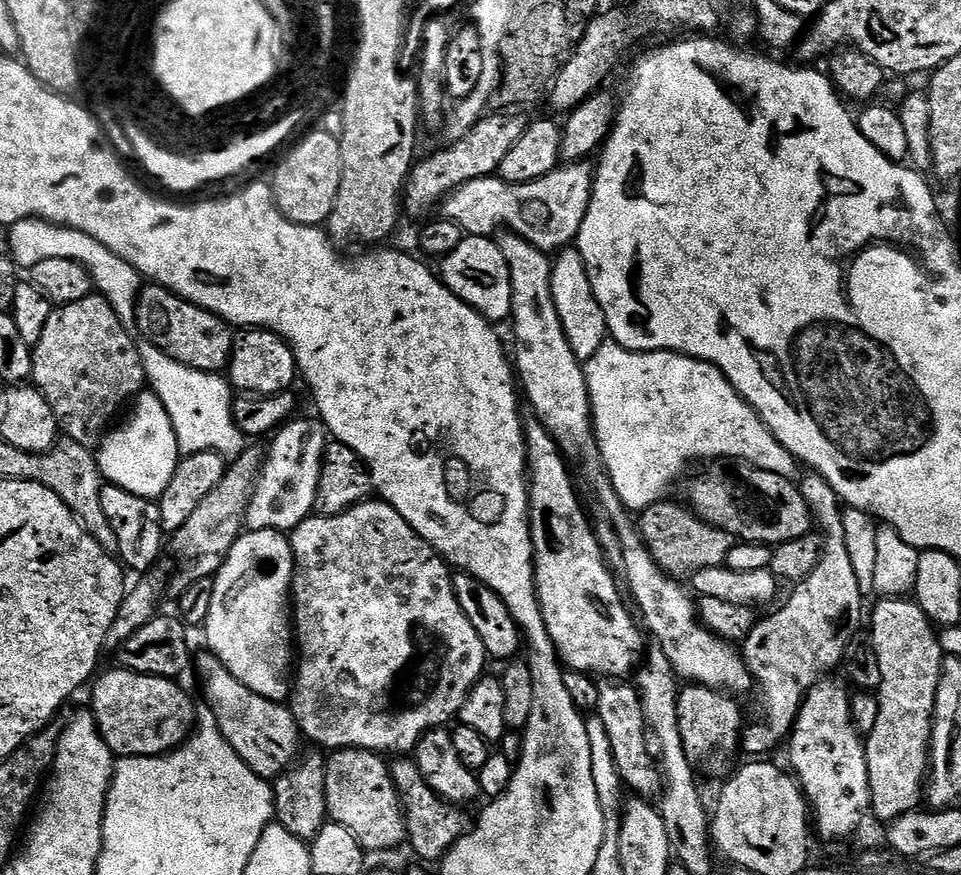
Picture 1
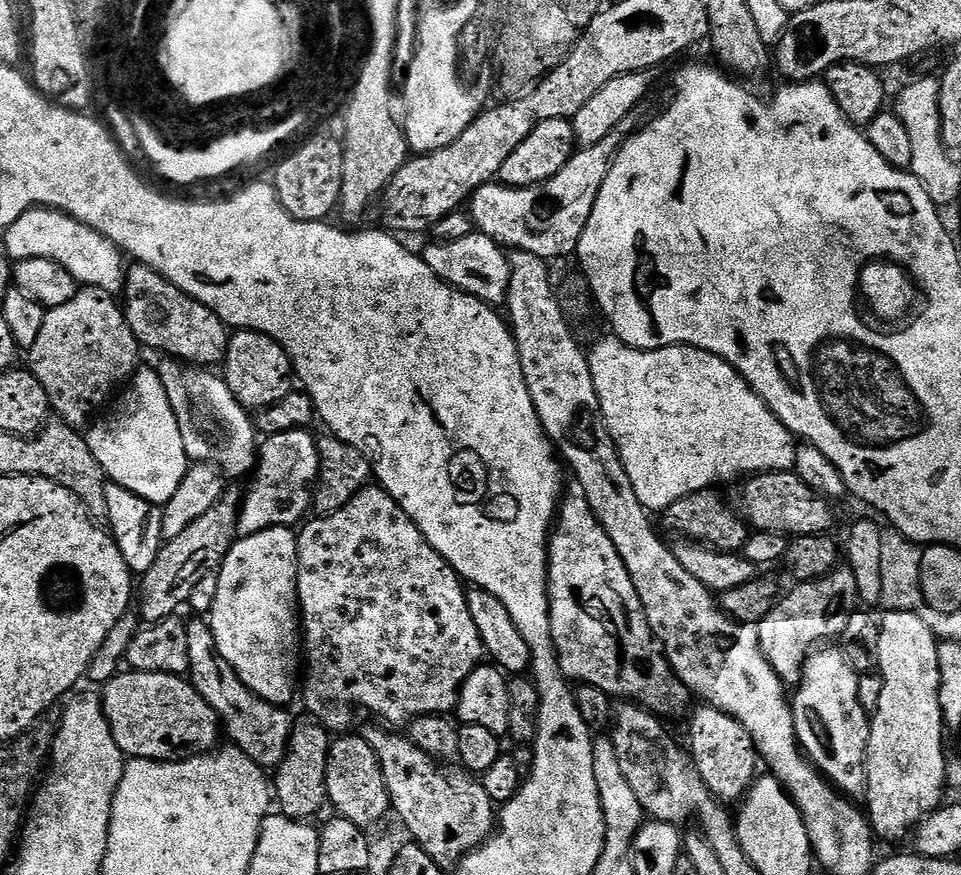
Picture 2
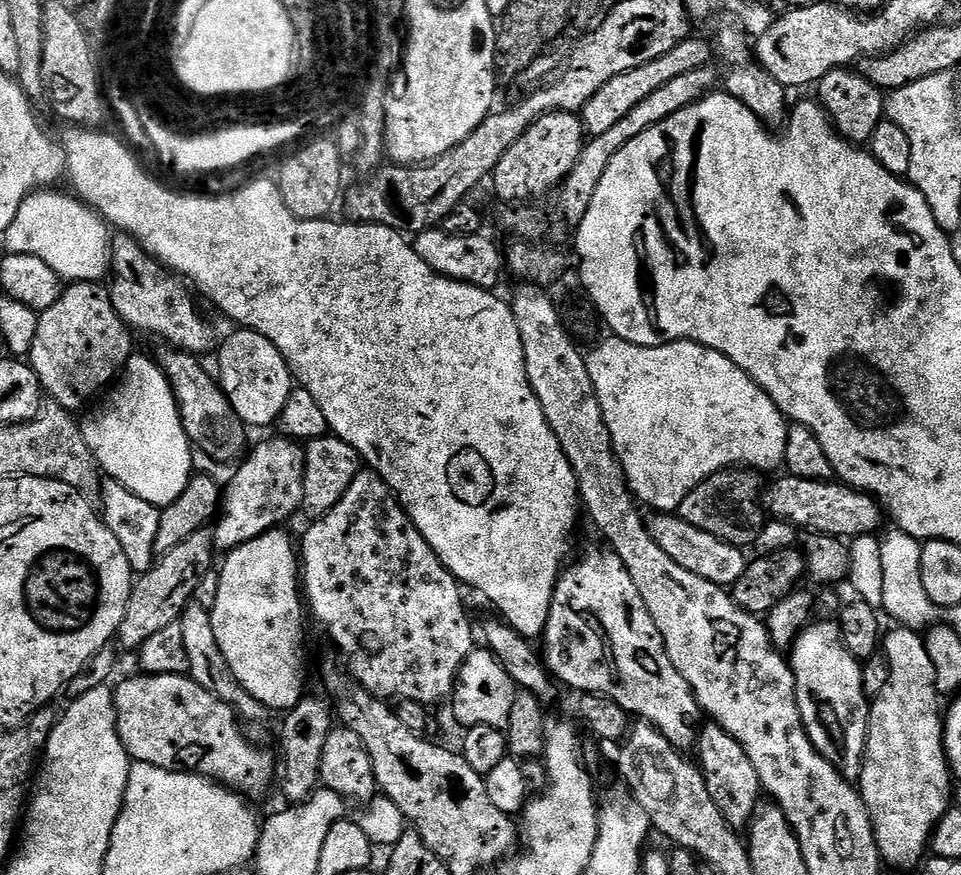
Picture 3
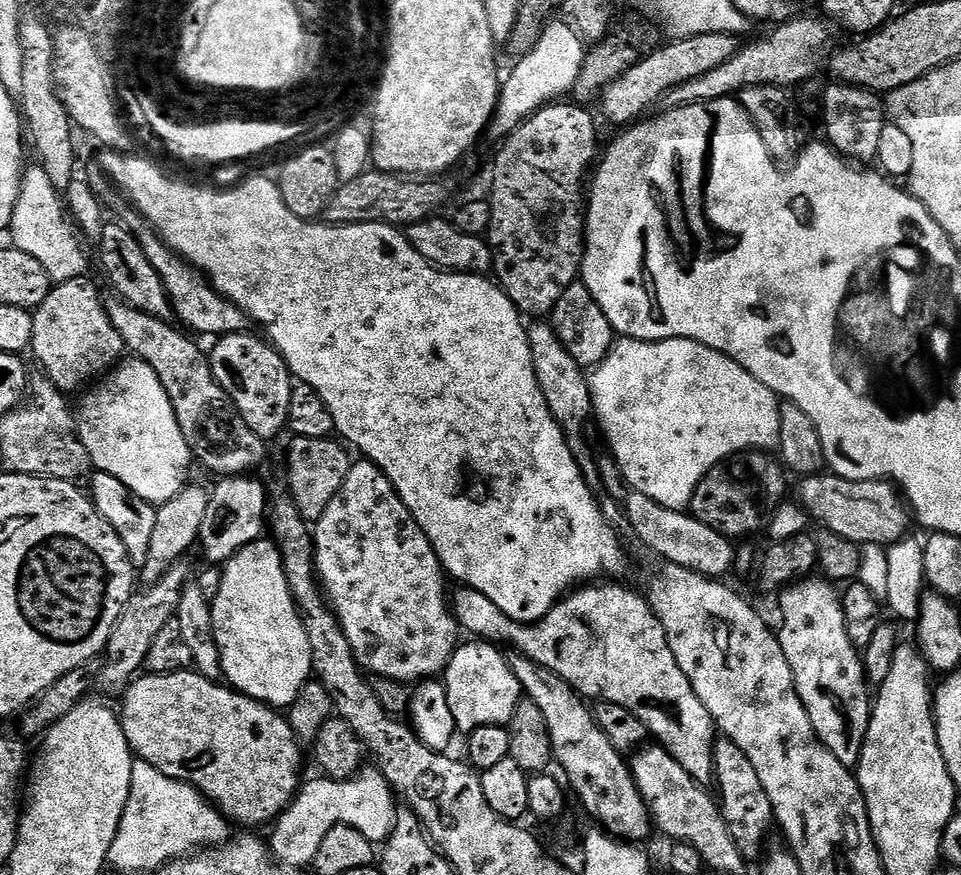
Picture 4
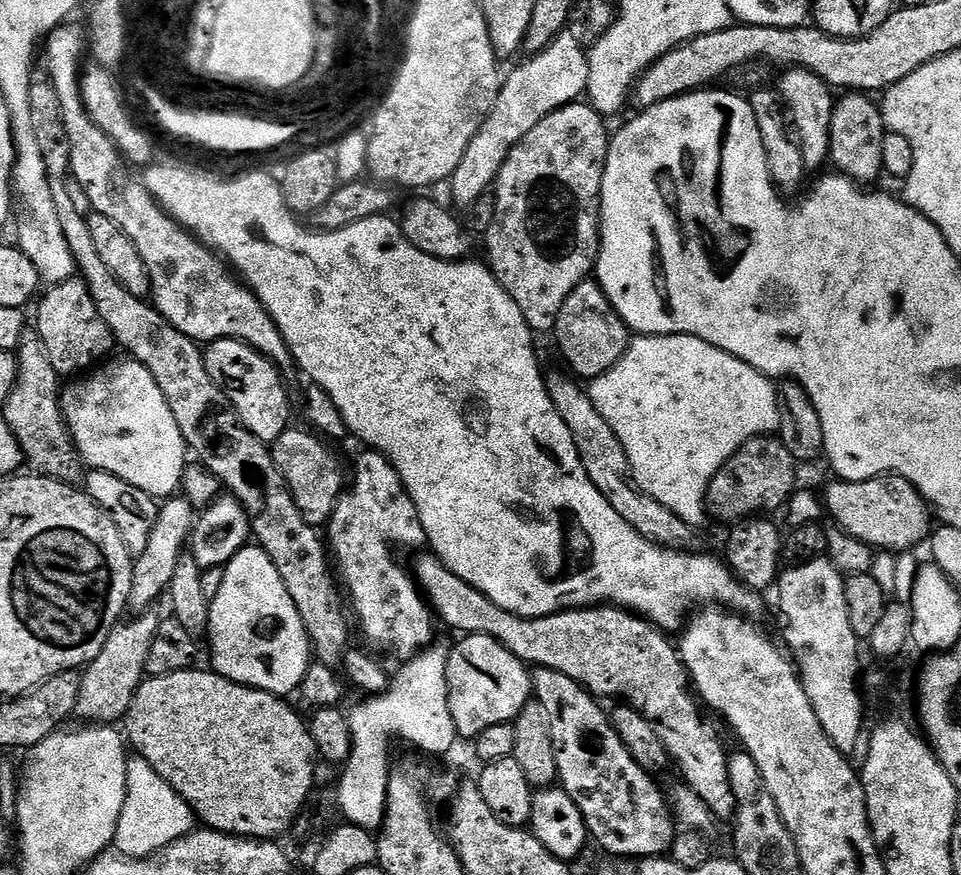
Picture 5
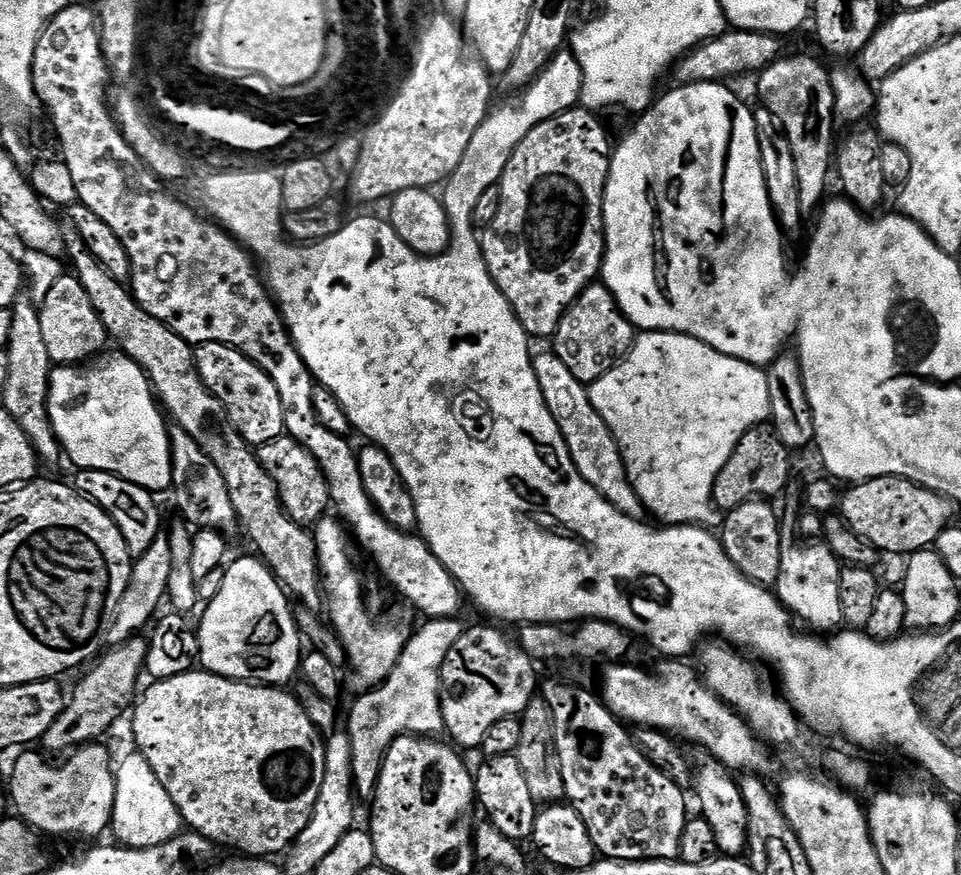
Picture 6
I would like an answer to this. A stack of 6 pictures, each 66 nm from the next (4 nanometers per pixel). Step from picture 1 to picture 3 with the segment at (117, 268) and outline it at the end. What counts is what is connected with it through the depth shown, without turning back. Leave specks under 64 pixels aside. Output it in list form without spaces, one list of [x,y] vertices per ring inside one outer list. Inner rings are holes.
[[[37,190],[21,202],[14,222],[10,222],[8,231],[2,236],[2,240],[8,243],[7,251],[34,254],[34,258],[42,258],[42,262],[46,262],[46,266],[50,266],[50,270],[54,270],[54,274],[58,274],[64,282],[103,281],[109,275],[112,262],[109,225],[95,211],[86,210],[75,195],[56,191],[60,190]]]

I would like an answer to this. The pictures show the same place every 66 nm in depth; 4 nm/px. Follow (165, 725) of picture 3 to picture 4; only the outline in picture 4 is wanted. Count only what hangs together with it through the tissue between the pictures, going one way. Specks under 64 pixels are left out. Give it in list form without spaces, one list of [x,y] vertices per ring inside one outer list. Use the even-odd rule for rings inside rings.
[[[195,670],[165,676],[141,675],[128,685],[122,699],[124,705],[118,708],[120,725],[133,753],[162,774],[185,780],[197,788],[233,825],[271,825],[300,790],[301,741],[288,725],[287,715],[260,700],[252,700],[231,686],[208,680]]]

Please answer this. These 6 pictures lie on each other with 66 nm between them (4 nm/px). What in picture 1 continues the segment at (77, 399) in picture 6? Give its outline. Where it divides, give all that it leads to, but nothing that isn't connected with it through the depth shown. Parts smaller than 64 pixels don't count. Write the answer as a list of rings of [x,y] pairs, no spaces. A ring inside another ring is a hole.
[[[141,392],[131,408],[128,421],[121,428],[113,427],[98,445],[100,474],[107,483],[130,490],[130,494],[156,500],[166,486],[170,486],[170,478],[174,478],[174,470],[180,465],[182,453],[178,438],[170,422],[170,414],[166,414],[166,406],[162,406],[155,392]]]

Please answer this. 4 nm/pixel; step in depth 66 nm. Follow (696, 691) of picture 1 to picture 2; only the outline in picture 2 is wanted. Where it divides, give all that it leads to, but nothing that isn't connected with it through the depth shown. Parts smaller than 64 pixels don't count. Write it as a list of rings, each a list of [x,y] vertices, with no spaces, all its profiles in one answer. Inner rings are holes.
[[[699,707],[691,709],[692,721],[688,724],[689,745],[687,744],[687,747],[690,749],[691,767],[696,769],[696,773],[702,778],[702,782],[715,799],[728,806],[732,806],[732,803],[735,805],[743,801],[758,778],[756,747],[750,734],[746,734],[746,726],[742,726],[742,722],[738,722],[733,716],[717,708]]]

